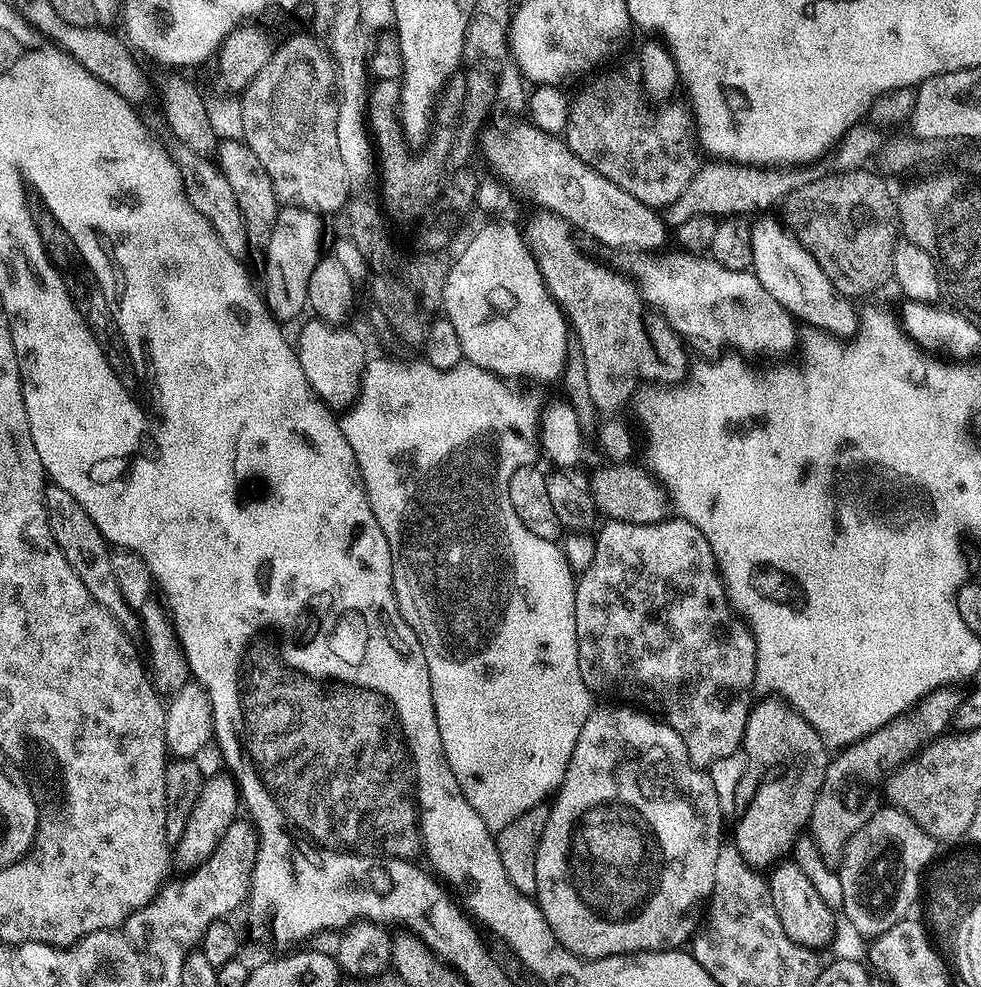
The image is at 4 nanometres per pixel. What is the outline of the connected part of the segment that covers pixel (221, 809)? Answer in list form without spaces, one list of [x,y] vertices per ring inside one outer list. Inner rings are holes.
[[[221,770],[217,776],[212,776],[203,781],[200,785],[200,792],[196,795],[196,800],[192,807],[188,809],[183,817],[184,825],[180,828],[180,837],[174,840],[174,868],[180,874],[187,874],[194,871],[199,864],[206,862],[210,854],[218,846],[218,842],[233,831],[232,823],[236,820],[236,811],[241,811],[242,801],[240,790],[236,786],[235,780],[227,771]]]

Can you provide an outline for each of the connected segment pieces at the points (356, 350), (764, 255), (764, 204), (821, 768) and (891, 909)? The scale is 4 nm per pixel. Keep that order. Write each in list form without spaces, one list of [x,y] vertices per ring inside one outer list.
[[[315,318],[300,332],[298,355],[302,374],[317,396],[333,410],[347,410],[360,395],[360,377],[364,375],[364,344],[344,326],[333,326]]]
[[[764,214],[760,221],[751,225],[752,231],[752,266],[758,282],[766,286],[770,294],[797,321],[804,321],[807,325],[818,327],[823,331],[844,336],[855,335],[858,327],[857,309],[852,309],[847,299],[835,291],[826,278],[826,270],[814,262],[814,254],[798,242],[798,238],[788,231],[787,227],[772,214]]]
[[[708,162],[705,166],[697,167],[694,178],[686,186],[674,202],[663,209],[662,217],[665,225],[675,226],[686,222],[686,218],[695,216],[715,216],[717,218],[740,218],[743,212],[759,213],[768,210],[771,204],[783,201],[793,188],[797,187],[798,180],[787,176],[787,171],[775,170],[770,166],[747,166],[731,162]]]
[[[778,698],[763,700],[766,701],[757,708],[755,705],[748,714],[748,725],[744,731],[742,745],[746,759],[744,773],[736,791],[736,806],[739,812],[734,820],[736,823],[734,846],[747,864],[755,870],[768,870],[777,862],[783,861],[791,853],[796,841],[801,839],[802,833],[807,829],[810,814],[814,810],[814,802],[818,798],[818,790],[824,781],[830,759],[829,749],[825,748],[816,728],[803,720],[790,704]]]
[[[891,806],[877,807],[866,826],[850,838],[838,871],[844,903],[842,915],[858,935],[881,936],[911,913],[908,911],[920,892],[920,884],[922,888],[922,877],[929,867],[928,844],[930,837],[926,830],[922,830],[914,818]]]

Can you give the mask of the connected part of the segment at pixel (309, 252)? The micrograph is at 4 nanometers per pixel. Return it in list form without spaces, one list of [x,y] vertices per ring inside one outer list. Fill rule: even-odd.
[[[305,206],[281,207],[274,222],[274,234],[270,234],[270,242],[263,253],[262,295],[273,316],[281,322],[294,319],[300,311],[305,311],[308,303],[310,274],[314,274],[314,266],[322,258],[320,235],[324,228],[318,217],[320,216],[313,209]]]

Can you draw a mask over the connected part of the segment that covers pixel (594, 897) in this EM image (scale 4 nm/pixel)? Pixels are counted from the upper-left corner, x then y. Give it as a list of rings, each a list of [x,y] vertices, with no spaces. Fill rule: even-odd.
[[[632,706],[597,707],[586,718],[580,728],[574,754],[566,766],[566,774],[560,787],[554,793],[548,810],[546,830],[540,835],[540,845],[536,855],[536,895],[542,914],[554,930],[554,938],[566,950],[585,960],[597,960],[607,956],[627,956],[634,952],[666,952],[679,949],[691,941],[698,928],[701,905],[712,895],[714,886],[714,862],[718,858],[720,841],[720,807],[718,794],[714,790],[711,775],[703,768],[695,768],[686,754],[682,738],[663,720]]]

